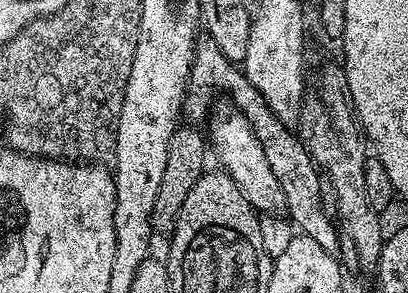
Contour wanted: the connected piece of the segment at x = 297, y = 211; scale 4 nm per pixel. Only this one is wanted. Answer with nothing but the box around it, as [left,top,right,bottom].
[183,36,343,256]

